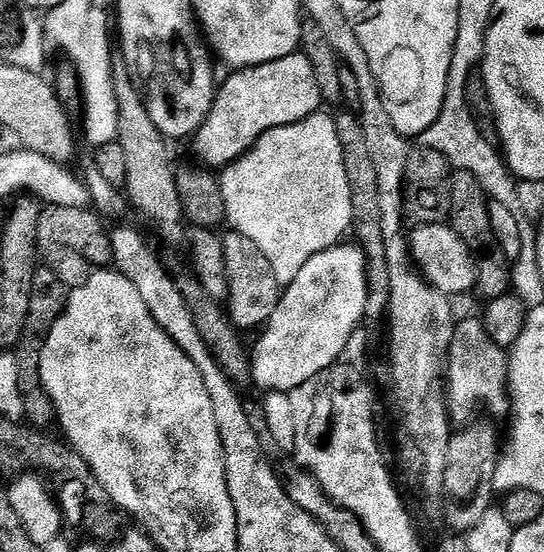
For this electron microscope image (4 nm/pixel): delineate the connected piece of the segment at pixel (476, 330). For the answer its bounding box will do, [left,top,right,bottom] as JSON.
[447,319,510,426]

